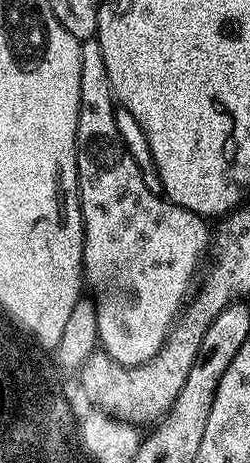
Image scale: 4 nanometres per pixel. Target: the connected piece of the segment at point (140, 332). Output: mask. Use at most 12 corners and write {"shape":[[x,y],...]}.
{"shape":[[97,39],[76,119],[101,352],[162,349],[212,233],[153,193]]}

